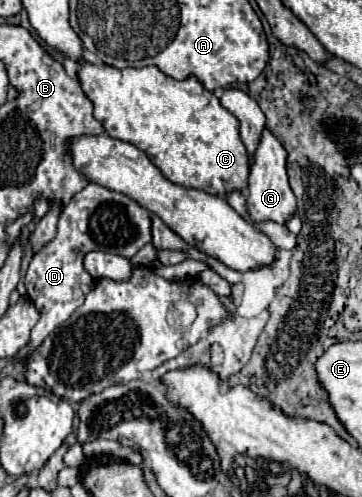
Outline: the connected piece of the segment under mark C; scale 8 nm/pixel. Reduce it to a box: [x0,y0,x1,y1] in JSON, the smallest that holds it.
[78,62,248,196]

